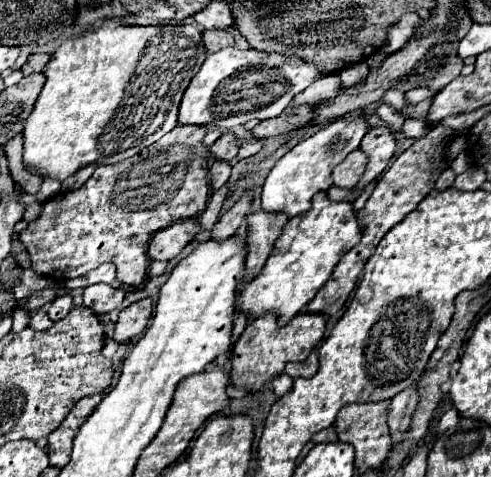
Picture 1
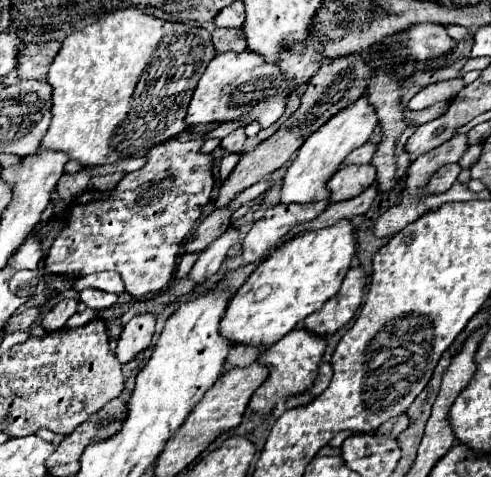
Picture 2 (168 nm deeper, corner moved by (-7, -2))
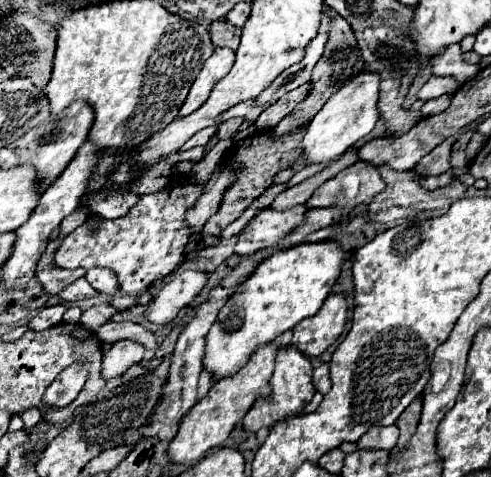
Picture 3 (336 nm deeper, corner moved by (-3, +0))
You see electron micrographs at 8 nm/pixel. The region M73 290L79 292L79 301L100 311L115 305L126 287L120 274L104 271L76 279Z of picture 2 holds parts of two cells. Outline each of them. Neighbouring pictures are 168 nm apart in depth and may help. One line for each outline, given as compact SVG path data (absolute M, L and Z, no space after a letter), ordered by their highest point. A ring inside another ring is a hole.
M113 271L97 272L76 279L73 290L80 292L86 288L95 288L117 295L122 294L126 290L120 274Z
M86 288L79 292L79 301L86 306L98 311L104 308L110 308L115 305L118 300L118 295L110 292L103 292L95 288Z

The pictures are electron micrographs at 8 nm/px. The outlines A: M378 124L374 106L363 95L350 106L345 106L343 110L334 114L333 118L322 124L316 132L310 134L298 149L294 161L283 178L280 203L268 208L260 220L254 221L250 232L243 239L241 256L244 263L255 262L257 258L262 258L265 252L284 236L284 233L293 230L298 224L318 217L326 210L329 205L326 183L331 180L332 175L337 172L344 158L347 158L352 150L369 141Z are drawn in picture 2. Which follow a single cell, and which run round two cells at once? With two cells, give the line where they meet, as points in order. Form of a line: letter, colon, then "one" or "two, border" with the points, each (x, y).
A: two, border (326, 199), (303, 203), (280, 203)

